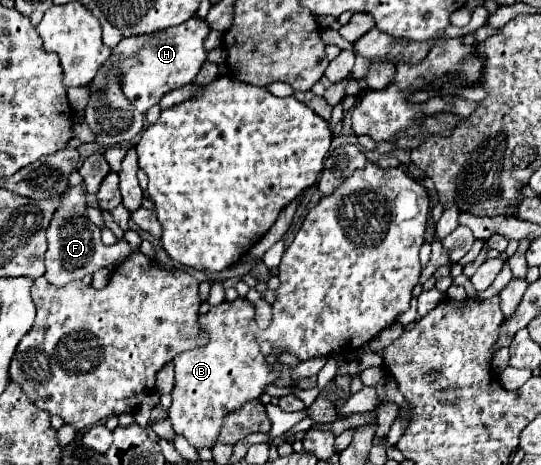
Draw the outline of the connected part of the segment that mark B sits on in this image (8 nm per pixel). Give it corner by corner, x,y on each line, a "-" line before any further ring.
248,299
220,303
206,315
200,315
198,323
206,327
210,341
204,347
184,351
174,357
176,385
172,389
172,407
168,419
178,435
186,437
196,449
212,449
218,443
224,417
230,411
258,399
266,393
268,385
274,385
282,373
274,371
260,351
256,309

